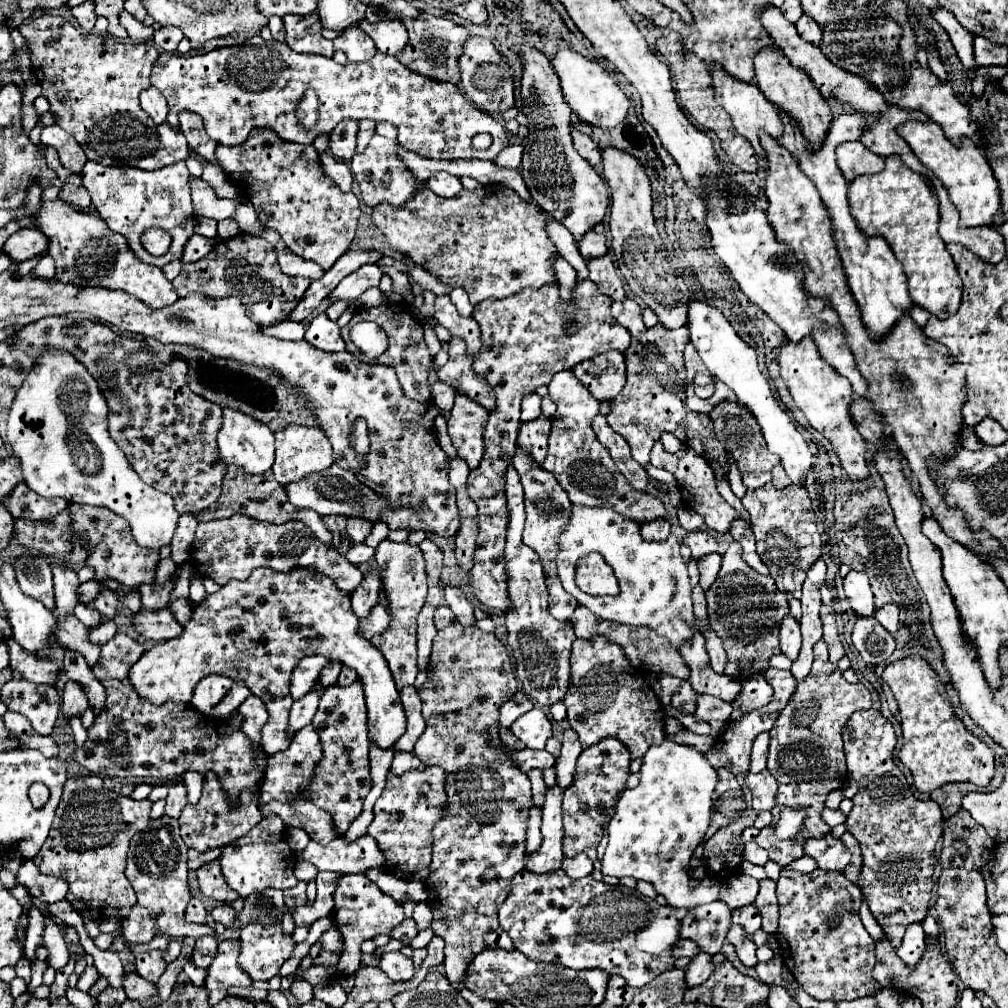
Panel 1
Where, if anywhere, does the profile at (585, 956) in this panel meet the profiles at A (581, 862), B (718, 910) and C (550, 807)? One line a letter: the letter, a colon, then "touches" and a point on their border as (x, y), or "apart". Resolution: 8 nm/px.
A: touches (571, 877)
B: touches (679, 929)
C: touches (541, 873)

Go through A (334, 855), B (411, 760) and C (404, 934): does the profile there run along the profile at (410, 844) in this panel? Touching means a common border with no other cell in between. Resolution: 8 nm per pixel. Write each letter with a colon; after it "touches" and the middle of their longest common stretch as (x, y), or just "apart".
A: touches (378, 847)
B: touches (406, 770)
C: apart

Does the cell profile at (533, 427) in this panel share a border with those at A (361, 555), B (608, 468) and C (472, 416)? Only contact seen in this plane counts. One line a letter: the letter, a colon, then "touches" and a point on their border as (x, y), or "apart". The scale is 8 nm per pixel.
A: apart
B: touches (548, 441)
C: apart

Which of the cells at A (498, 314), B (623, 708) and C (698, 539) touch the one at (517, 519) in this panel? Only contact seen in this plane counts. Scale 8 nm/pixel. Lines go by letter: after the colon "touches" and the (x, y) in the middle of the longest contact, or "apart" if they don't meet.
A: touches (505, 539)
B: touches (570, 654)
C: apart

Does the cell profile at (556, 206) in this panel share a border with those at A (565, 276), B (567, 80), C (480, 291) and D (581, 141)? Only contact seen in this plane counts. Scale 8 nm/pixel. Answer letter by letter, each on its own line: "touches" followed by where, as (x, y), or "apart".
A: apart
B: touches (560, 88)
C: touches (541, 209)
D: touches (577, 150)

